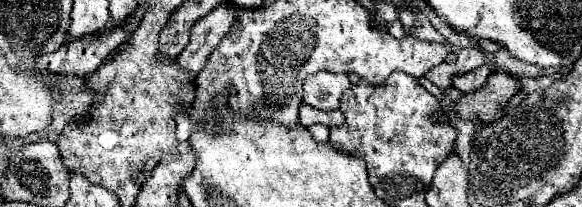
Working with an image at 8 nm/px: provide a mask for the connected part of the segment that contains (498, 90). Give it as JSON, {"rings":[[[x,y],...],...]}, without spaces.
{"rings":[[[494,70],[488,76],[484,88],[464,94],[458,104],[452,108],[460,118],[470,118],[478,124],[490,124],[502,118],[502,106],[520,90],[520,84],[514,76],[506,74],[504,70]]]}

